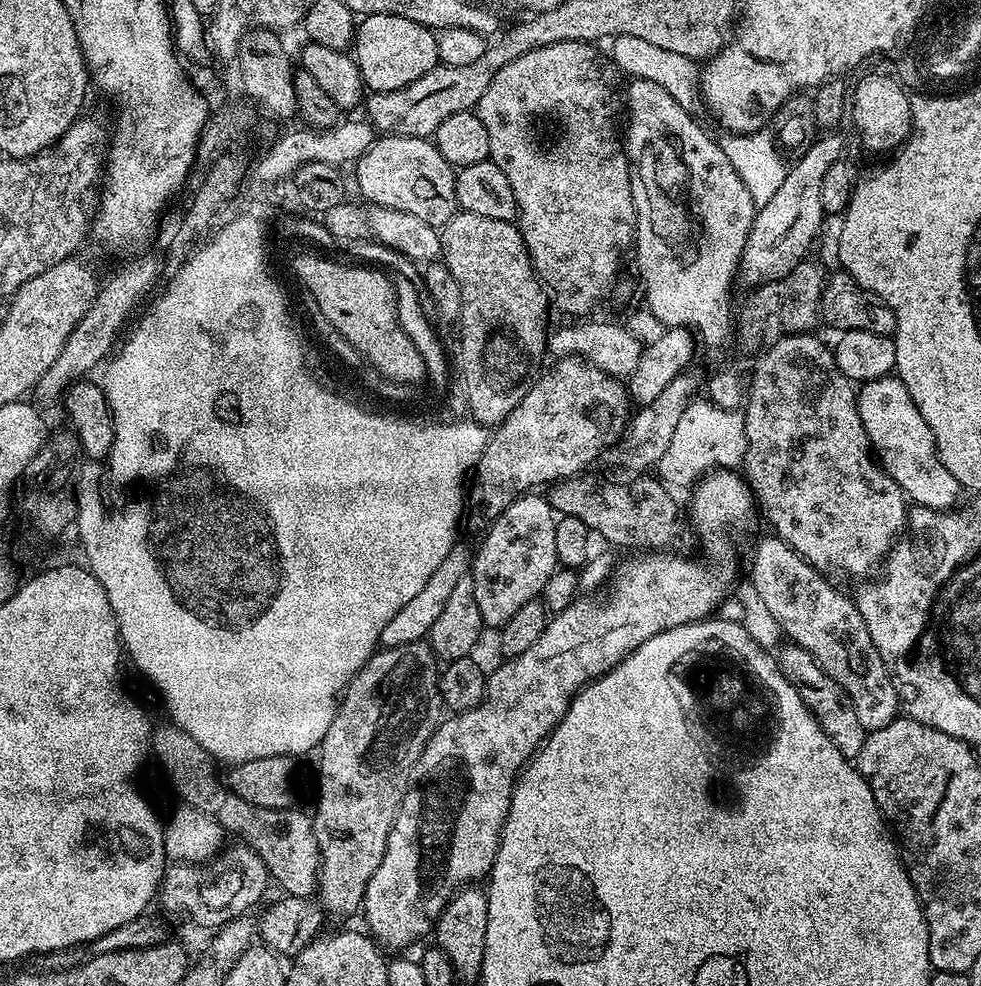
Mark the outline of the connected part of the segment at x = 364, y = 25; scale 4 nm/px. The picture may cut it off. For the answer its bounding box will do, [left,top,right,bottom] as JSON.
[354,14,441,92]

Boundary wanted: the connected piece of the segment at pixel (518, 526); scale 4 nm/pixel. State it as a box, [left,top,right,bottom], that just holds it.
[470,494,558,630]

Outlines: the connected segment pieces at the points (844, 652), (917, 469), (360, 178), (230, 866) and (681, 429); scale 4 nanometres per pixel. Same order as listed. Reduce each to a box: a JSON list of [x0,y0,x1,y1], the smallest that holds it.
[[752,534,902,733],[857,374,962,511],[354,135,458,226],[158,842,270,930],[658,399,748,489]]

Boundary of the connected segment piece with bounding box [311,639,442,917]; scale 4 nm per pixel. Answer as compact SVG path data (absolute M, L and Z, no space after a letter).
M427 639L410 642L406 646L397 648L381 647L372 653L371 658L358 670L358 674L350 681L339 697L336 706L336 717L330 722L330 730L326 730L324 741L320 743L318 755L320 755L320 797L316 800L316 812L311 813L314 826L314 838L318 838L318 850L320 851L320 882L318 885L318 903L329 917L348 916L351 912L361 911L366 886L370 878L374 878L374 870L382 863L382 854L386 854L386 842L392 829L394 818L400 809L400 803L408 790L408 780L412 777L412 767L418 762L418 758L424 753L428 745L428 739L436 733L441 723L442 705L440 703L440 685L438 683L438 657L432 645Z

